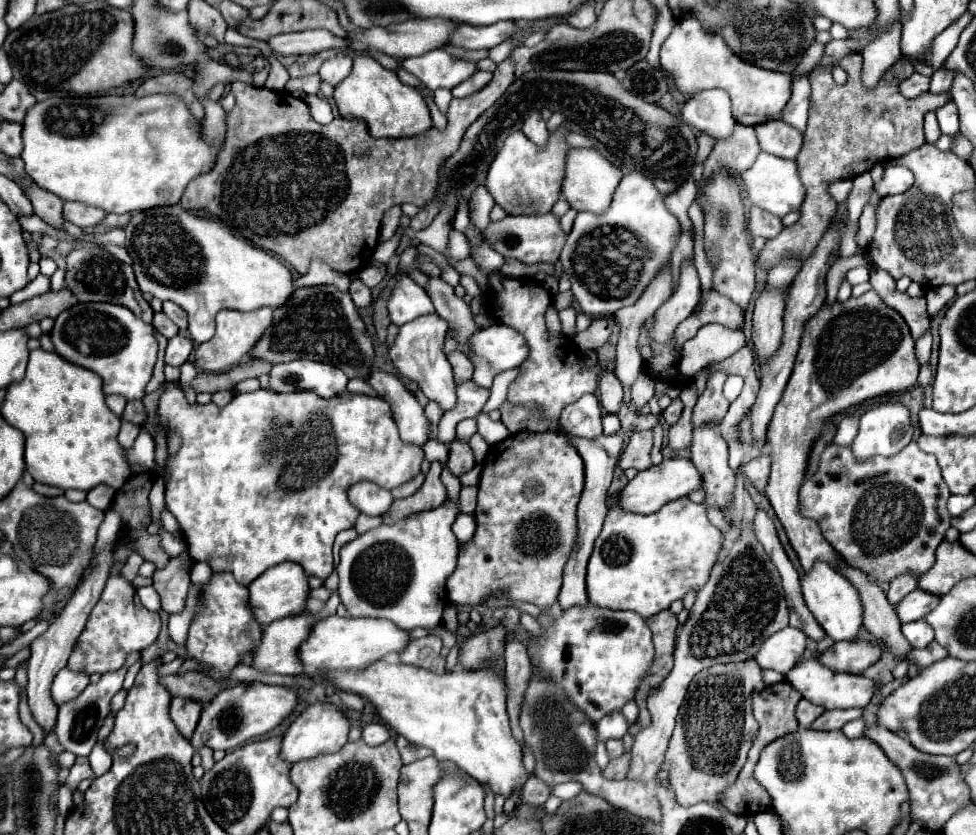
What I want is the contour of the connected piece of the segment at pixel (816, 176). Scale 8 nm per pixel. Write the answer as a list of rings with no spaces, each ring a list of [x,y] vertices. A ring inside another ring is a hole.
[[[861,54],[855,56],[847,56],[841,60],[841,68],[847,72],[847,82],[843,86],[835,84],[831,70],[829,68],[817,68],[811,74],[811,108],[809,108],[809,122],[807,122],[807,130],[805,130],[805,140],[803,140],[803,148],[797,156],[797,168],[799,168],[799,178],[807,190],[807,200],[803,202],[801,208],[801,218],[789,226],[783,228],[783,232],[773,238],[767,240],[765,248],[759,252],[757,262],[769,272],[777,262],[785,260],[785,258],[799,258],[801,262],[807,260],[813,252],[813,248],[819,244],[821,236],[827,230],[827,224],[831,222],[833,214],[837,212],[837,204],[831,200],[831,196],[827,194],[827,184],[835,182],[835,180],[845,180],[845,178],[855,178],[867,170],[871,170],[877,162],[887,162],[893,158],[899,158],[915,148],[921,148],[925,144],[923,138],[923,116],[929,110],[937,110],[943,104],[949,102],[949,94],[931,94],[925,92],[923,96],[915,98],[915,100],[907,100],[899,94],[897,90],[897,82],[879,82],[879,86],[875,90],[865,90],[861,84]]]

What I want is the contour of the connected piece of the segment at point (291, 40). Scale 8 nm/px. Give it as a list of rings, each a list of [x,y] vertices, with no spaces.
[[[305,30],[295,34],[277,34],[267,40],[267,46],[281,56],[301,56],[301,54],[317,54],[321,50],[339,48],[345,50],[347,42],[325,30]]]

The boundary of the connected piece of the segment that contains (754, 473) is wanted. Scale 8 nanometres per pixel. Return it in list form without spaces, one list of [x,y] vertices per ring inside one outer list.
[[[759,456],[757,460],[751,460],[743,466],[743,474],[751,480],[751,484],[757,490],[765,490],[767,480],[769,480],[769,472],[771,472],[771,458],[769,456]]]

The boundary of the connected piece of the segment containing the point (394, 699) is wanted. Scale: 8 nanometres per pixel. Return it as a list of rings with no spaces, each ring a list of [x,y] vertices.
[[[375,662],[359,672],[331,672],[327,678],[345,692],[367,696],[395,734],[405,736],[415,746],[431,748],[441,762],[455,762],[463,772],[489,786],[495,796],[521,794],[529,774],[523,766],[521,746],[511,734],[503,678],[489,668],[487,672],[467,672],[457,664],[453,672],[435,674],[417,666]]]

